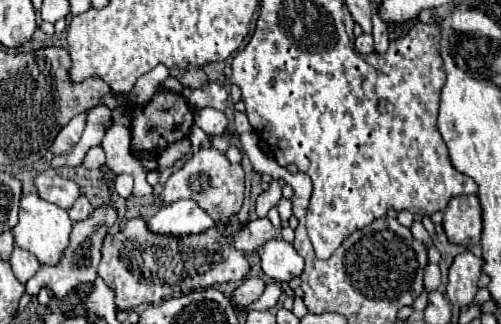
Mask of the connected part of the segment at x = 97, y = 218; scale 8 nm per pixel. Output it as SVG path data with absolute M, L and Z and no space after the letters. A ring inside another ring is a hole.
M104 204L104 206L94 208L94 212L86 220L74 222L70 242L68 242L68 248L64 250L64 256L60 258L60 262L56 266L40 266L40 270L26 282L26 294L38 296L38 292L42 288L50 288L58 300L64 300L68 296L68 292L72 288L80 286L82 282L94 282L96 270L98 270L98 264L100 264L100 256L102 256L104 238L108 236L116 218L118 218L116 210L112 206Z

